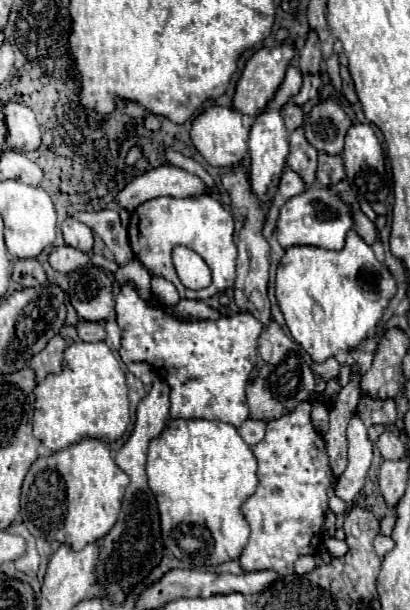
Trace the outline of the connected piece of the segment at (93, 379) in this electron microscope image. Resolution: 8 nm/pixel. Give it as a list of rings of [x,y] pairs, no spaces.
[[[72,343],[64,353],[64,369],[60,375],[48,375],[34,389],[34,435],[52,451],[66,449],[84,437],[100,439],[104,443],[120,439],[130,425],[130,403],[128,403],[128,387],[124,379],[124,371],[116,361],[114,353],[106,347],[106,343]]]

